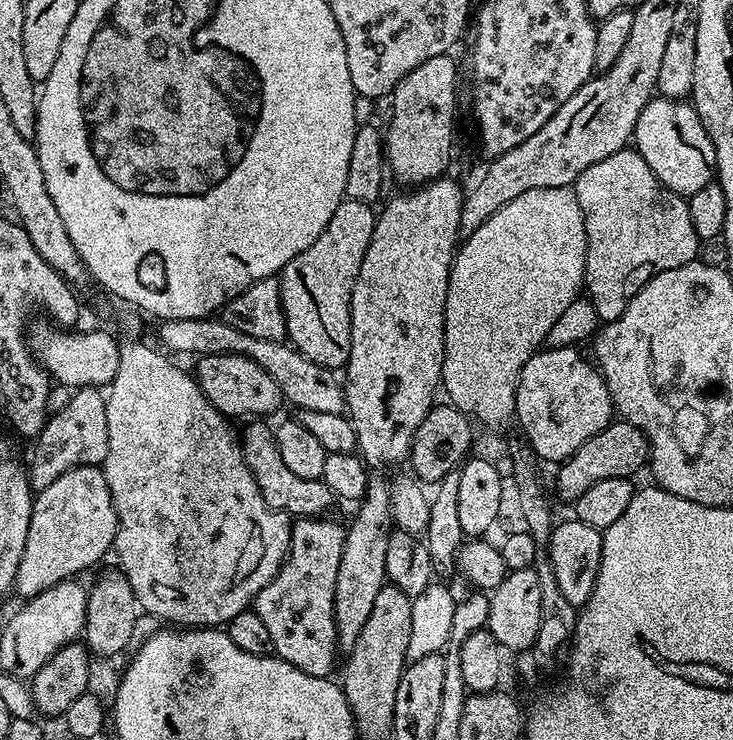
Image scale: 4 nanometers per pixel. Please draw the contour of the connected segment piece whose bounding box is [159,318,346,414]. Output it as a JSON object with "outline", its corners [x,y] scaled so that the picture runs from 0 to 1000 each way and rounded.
{"outline":[[[248,430],[247,432],[225,432],[217,439],[218,459],[231,477],[252,476],[261,484],[271,484],[274,481],[302,481],[303,478],[319,478],[321,481],[334,481],[347,489],[352,489],[352,495],[357,495],[357,500],[363,500],[363,505],[368,505],[368,511],[374,511],[374,516],[379,516],[379,527],[383,536],[389,542],[393,541],[400,546],[404,554],[439,554],[445,559],[465,559],[471,555],[469,545],[469,520],[461,512],[460,504],[452,497],[441,497],[430,492],[423,484],[417,484],[411,476],[405,476],[393,462],[363,462],[359,457],[341,457],[341,451],[330,451],[330,446],[319,446],[319,441],[314,441],[304,430]]]}

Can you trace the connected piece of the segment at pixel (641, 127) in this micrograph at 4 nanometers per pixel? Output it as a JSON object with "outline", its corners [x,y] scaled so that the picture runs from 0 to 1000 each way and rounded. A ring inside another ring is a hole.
{"outline":[[[891,132],[876,154],[870,154],[865,199],[881,214],[881,224],[892,230],[900,247],[928,265],[937,268],[958,257],[958,251],[973,247],[977,235],[974,192],[969,192],[969,181],[963,181],[963,170],[958,170],[958,159],[952,159],[943,139]]]}

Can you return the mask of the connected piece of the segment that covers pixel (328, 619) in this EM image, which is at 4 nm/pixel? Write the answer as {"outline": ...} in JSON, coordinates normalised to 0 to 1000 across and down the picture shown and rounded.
{"outline":[[[409,700],[400,707],[393,751],[379,776],[349,804],[347,824],[357,835],[368,857],[375,885],[407,900],[412,911],[452,915],[458,897],[458,842],[456,841],[456,786],[461,786],[461,759],[467,759],[471,709],[457,708],[453,700]]]}

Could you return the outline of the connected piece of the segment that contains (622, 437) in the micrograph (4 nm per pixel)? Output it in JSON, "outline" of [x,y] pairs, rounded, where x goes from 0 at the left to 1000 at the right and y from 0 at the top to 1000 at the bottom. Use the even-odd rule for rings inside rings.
{"outline":[[[849,566],[828,573],[820,584],[810,586],[794,603],[789,603],[779,619],[763,628],[764,639],[759,643],[759,654],[775,678],[784,678],[790,670],[799,668],[810,651],[821,651],[827,646],[862,646],[873,631],[885,626],[884,595],[870,581],[870,576],[857,573]]]}

